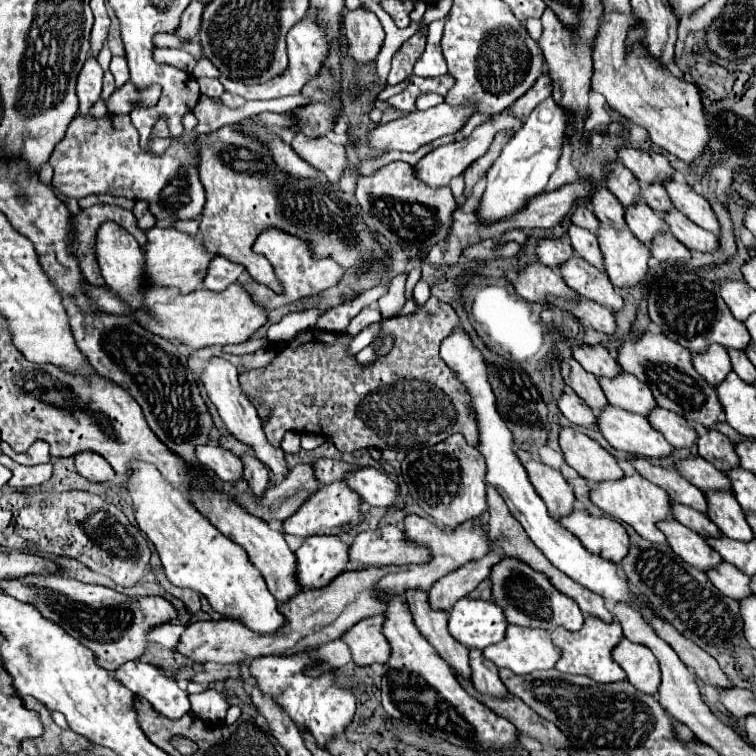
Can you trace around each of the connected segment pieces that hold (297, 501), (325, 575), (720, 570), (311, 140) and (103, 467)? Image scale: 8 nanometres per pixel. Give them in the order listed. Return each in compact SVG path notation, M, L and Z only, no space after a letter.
M298 463L290 475L278 483L272 485L262 499L252 499L252 493L236 495L236 503L240 503L244 509L252 511L252 515L260 515L260 519L288 519L294 515L300 505L316 493L320 487L312 463Z
M314 535L296 551L296 583L302 589L326 587L346 571L348 551L336 535Z
M722 561L720 567L712 567L708 569L708 579L712 579L712 585L722 591L724 595L740 601L744 595L752 595L748 591L748 575L744 575L742 571L738 571L738 567Z
M298 131L294 135L294 151L334 183L350 165L344 145L332 143L328 137L306 137L302 131Z
M80 453L74 457L78 473L90 483L110 483L116 479L110 463L96 453Z

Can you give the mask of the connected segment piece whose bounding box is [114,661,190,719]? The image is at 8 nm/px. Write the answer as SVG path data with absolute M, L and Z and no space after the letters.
M128 661L114 671L114 679L128 687L134 695L144 697L170 719L180 719L190 713L188 693L182 691L174 679L168 679L156 667L144 661Z

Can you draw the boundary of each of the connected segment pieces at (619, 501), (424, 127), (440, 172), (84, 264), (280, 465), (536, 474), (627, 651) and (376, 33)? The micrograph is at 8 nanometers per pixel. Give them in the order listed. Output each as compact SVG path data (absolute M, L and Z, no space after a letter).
M640 473L624 475L622 479L616 479L616 481L596 483L596 487L590 487L590 501L596 507L600 507L604 513L608 513L610 517L614 517L622 523L628 523L640 537L644 537L652 543L666 543L666 539L664 539L662 531L658 531L656 523L670 517L670 499L660 487L656 487L648 479L644 479Z
M440 103L440 105L426 109L426 111L412 111L412 113L408 113L408 117L400 117L396 121L390 121L390 123L380 125L374 131L370 131L370 145L380 153L390 151L390 149L412 153L418 147L422 147L422 145L438 139L438 137L458 133L474 113L476 113L476 105L452 107L448 103Z
M510 111L496 113L496 115L492 115L486 123L482 123L480 127L476 127L468 137L458 139L458 141L448 143L448 145L442 145L442 147L430 151L426 157L422 157L420 163L414 167L416 177L422 179L424 183L428 183L430 187L444 187L444 185L450 183L450 179L462 175L476 159L480 159L482 155L486 155L486 151L490 149L496 133L516 133L522 125L524 125L524 123L522 123L518 117L514 117Z
M92 205L86 211L80 211L74 215L74 251L80 259L80 267L84 271L84 277L90 285L100 285L104 287L106 281L100 273L98 259L96 259L96 231L100 229L102 223L114 221L122 225L144 249L146 245L146 233L136 225L136 217L132 211L122 209L122 207L112 207L112 205Z
M214 357L214 359L208 361L208 365L206 365L204 373L202 373L202 383L204 383L206 391L208 391L210 401L216 405L216 409L218 409L222 421L224 421L226 431L232 437L236 437L238 441L242 441L244 445L248 445L254 451L256 459L260 459L274 475L286 477L288 475L288 465L286 465L286 459L284 459L284 451L280 447L274 447L272 443L268 443L268 439L264 435L264 429L262 429L262 421L260 421L258 413L256 413L256 407L250 403L250 399L240 389L236 367L230 361Z
M514 447L514 453L518 455L520 463L524 465L532 487L536 489L540 499L546 503L548 513L556 521L560 517L572 513L574 493L572 493L572 487L562 477L562 473L558 469L552 469L552 467L544 465L540 459L534 459L528 451L522 451L522 449Z
M622 639L616 645L616 651L612 655L614 655L616 663L626 671L628 681L638 691L644 691L648 695L658 693L660 669L658 669L656 657L652 655L652 651L648 651L648 647Z
M364 7L346 11L344 33L348 37L348 51L360 65L372 63L378 57L384 41L384 29L372 11Z

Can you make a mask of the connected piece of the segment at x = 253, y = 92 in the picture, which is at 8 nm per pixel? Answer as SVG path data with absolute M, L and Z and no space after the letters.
M312 9L304 15L304 19L300 19L300 21L288 31L286 41L288 41L288 67L286 67L278 77L270 79L270 81L264 83L264 85L245 85L244 83L230 81L230 79L220 79L222 85L224 85L224 89L230 91L230 93L236 93L236 95L240 95L240 97L244 97L246 101L278 99L278 97L286 97L286 95L296 95L296 93L300 93L302 87L320 73L320 69L322 69L322 65L324 65L324 61L326 61L326 55L328 55L328 51L330 51L330 49L328 49L330 43L328 43L328 39L326 39L326 33L320 29L320 25L318 25L316 15L314 15Z

